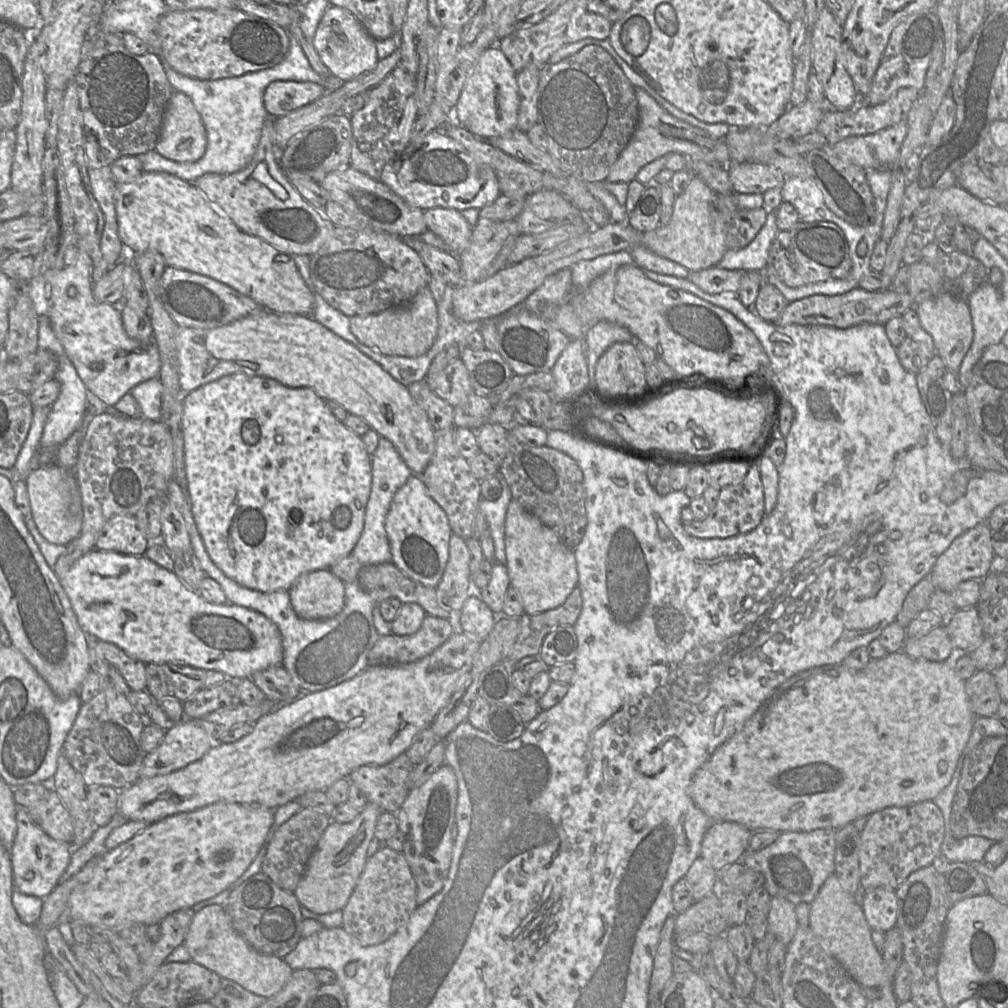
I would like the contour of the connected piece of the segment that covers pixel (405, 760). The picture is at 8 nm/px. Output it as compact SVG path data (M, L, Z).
M402 752L384 765L360 766L348 779L364 793L368 803L396 813L409 794L408 778L414 766L406 752Z

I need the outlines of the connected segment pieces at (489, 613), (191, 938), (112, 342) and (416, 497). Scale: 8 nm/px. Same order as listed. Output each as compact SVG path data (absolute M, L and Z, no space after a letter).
M468 596L460 610L460 625L463 633L483 640L492 630L496 621L508 617L502 611L493 612L482 599Z
M217 904L208 905L194 914L185 935L184 946L195 963L266 999L280 992L293 973L283 959L253 949L234 929L224 907Z
M80 248L78 257L72 265L65 266L60 270L42 270L28 282L28 290L35 312L38 316L45 316L50 320L57 339L85 384L88 394L97 397L105 405L113 407L136 385L158 377L161 367L160 355L153 336L149 342L139 342L127 335L120 314L121 303L100 303L95 300L92 292L92 270L91 257L83 248Z
M412 474L395 493L386 516L387 533L392 562L409 578L428 587L436 587L449 558L452 534L444 510L428 493L421 476Z

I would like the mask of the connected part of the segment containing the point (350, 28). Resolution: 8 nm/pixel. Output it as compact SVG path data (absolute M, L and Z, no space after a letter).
M330 5L321 18L312 38L313 45L332 76L346 82L370 72L378 64L375 39L348 10Z

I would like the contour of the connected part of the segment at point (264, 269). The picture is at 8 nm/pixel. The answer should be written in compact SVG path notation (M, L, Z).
M143 172L133 182L117 183L115 206L118 234L129 254L155 250L161 253L167 266L220 281L249 296L262 308L277 313L312 315L315 307L314 295L297 269L293 256L280 251L260 237L242 231L194 183L166 172Z

